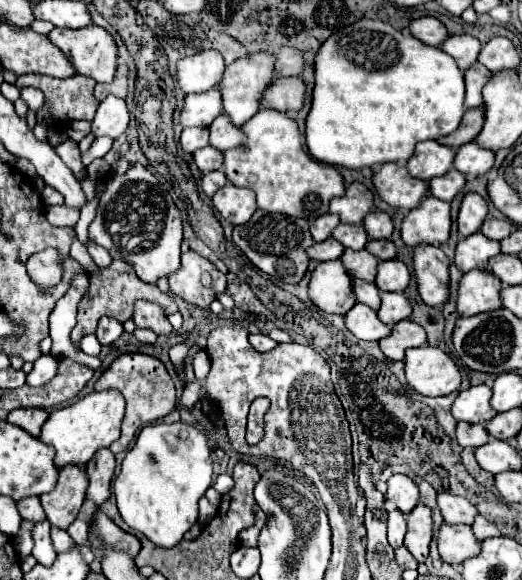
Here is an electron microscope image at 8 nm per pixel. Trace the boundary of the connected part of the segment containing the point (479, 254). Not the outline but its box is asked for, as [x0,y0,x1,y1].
[454,231,500,273]

